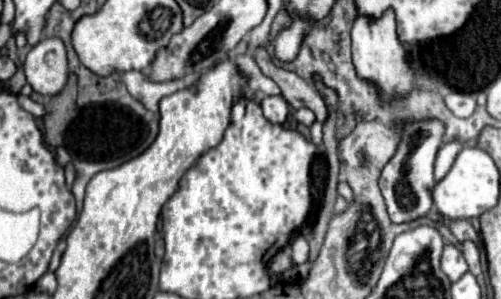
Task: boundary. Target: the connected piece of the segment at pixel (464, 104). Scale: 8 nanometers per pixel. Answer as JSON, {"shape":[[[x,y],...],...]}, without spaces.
{"shape":[[[450,92],[448,96],[444,96],[444,102],[446,102],[446,106],[450,108],[450,112],[454,114],[454,116],[462,116],[462,118],[466,118],[466,116],[470,116],[472,112],[474,112],[474,108],[476,108],[476,100],[470,96],[470,94],[466,94],[466,92]]]}

